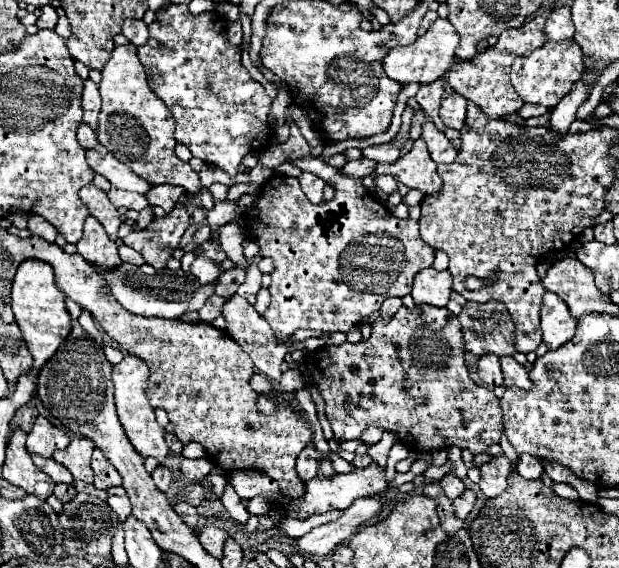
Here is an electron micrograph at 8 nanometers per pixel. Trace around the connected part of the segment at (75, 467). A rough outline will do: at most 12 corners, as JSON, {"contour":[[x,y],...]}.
{"contour":[[73,437],[53,459],[65,465],[73,479],[93,483],[91,453],[95,443]]}

